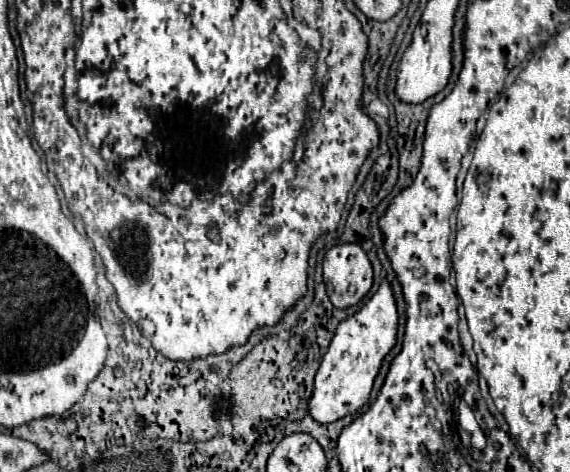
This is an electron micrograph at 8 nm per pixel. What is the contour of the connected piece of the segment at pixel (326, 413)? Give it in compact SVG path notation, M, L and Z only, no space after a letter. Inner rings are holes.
M383 278L379 290L373 298L351 318L345 318L329 344L327 354L315 376L315 390L309 402L309 412L319 424L329 424L349 414L355 414L363 404L367 404L375 376L383 364L383 358L391 352L397 342L397 306L391 284Z

